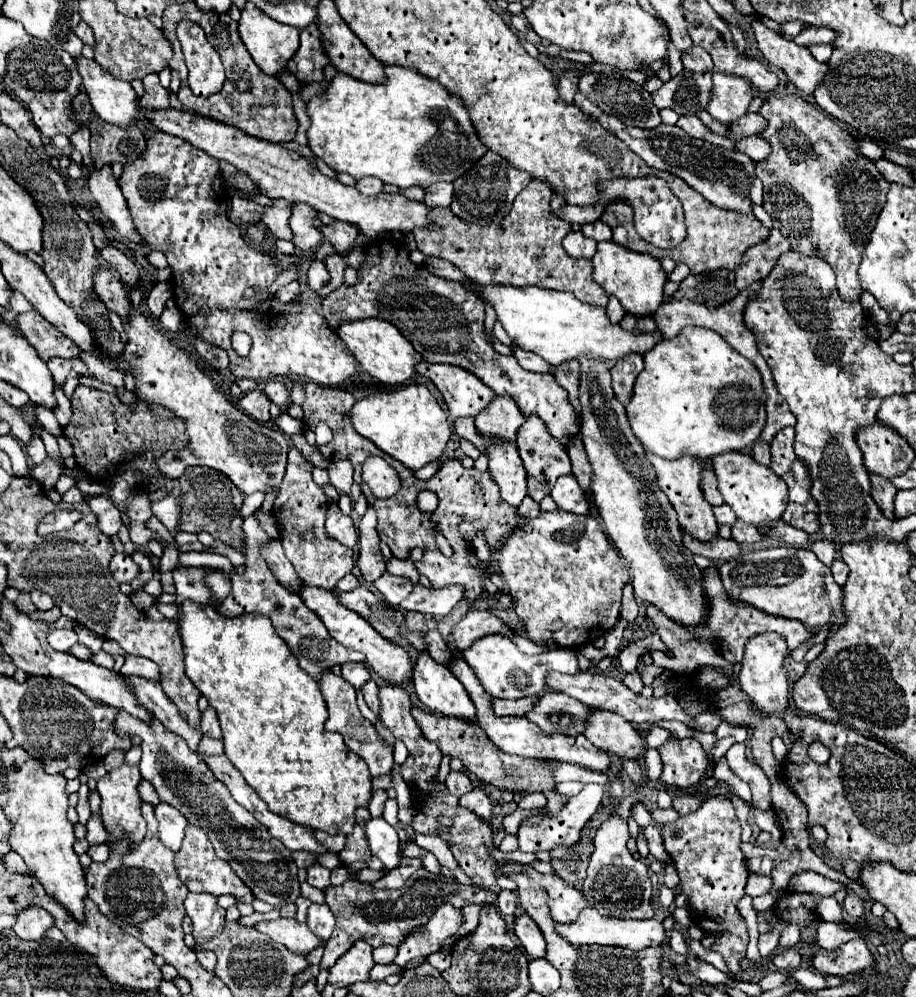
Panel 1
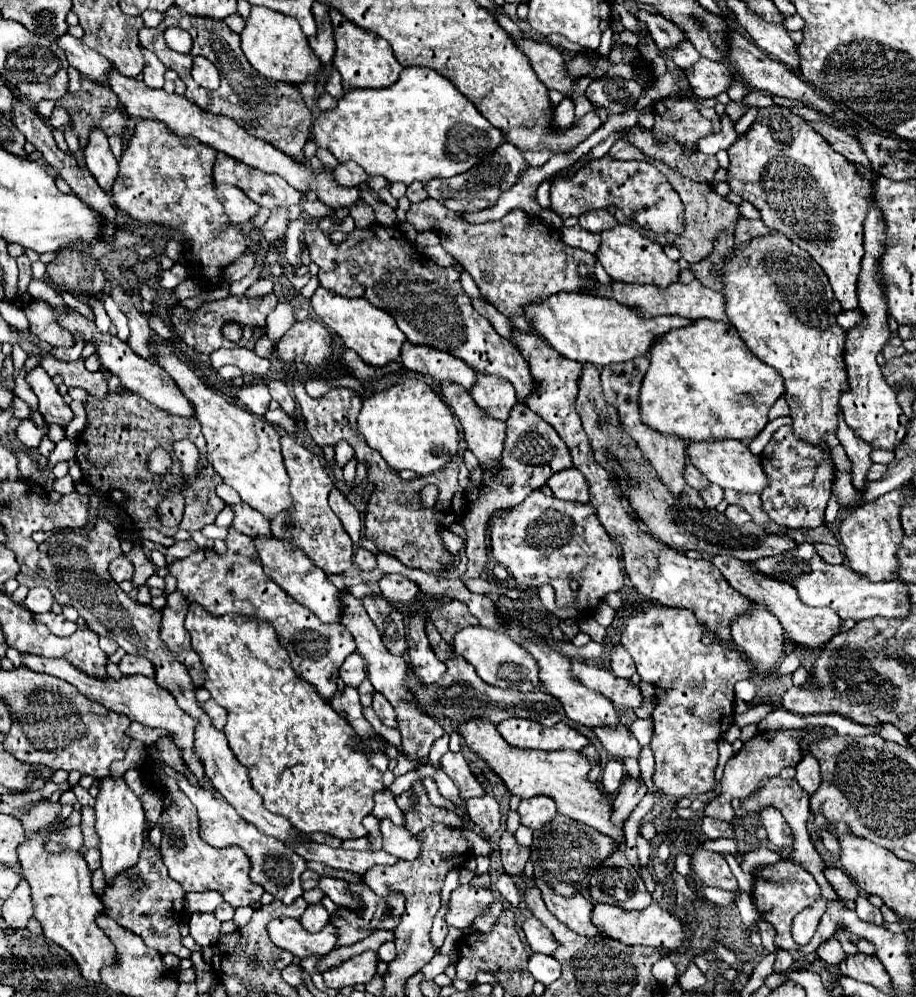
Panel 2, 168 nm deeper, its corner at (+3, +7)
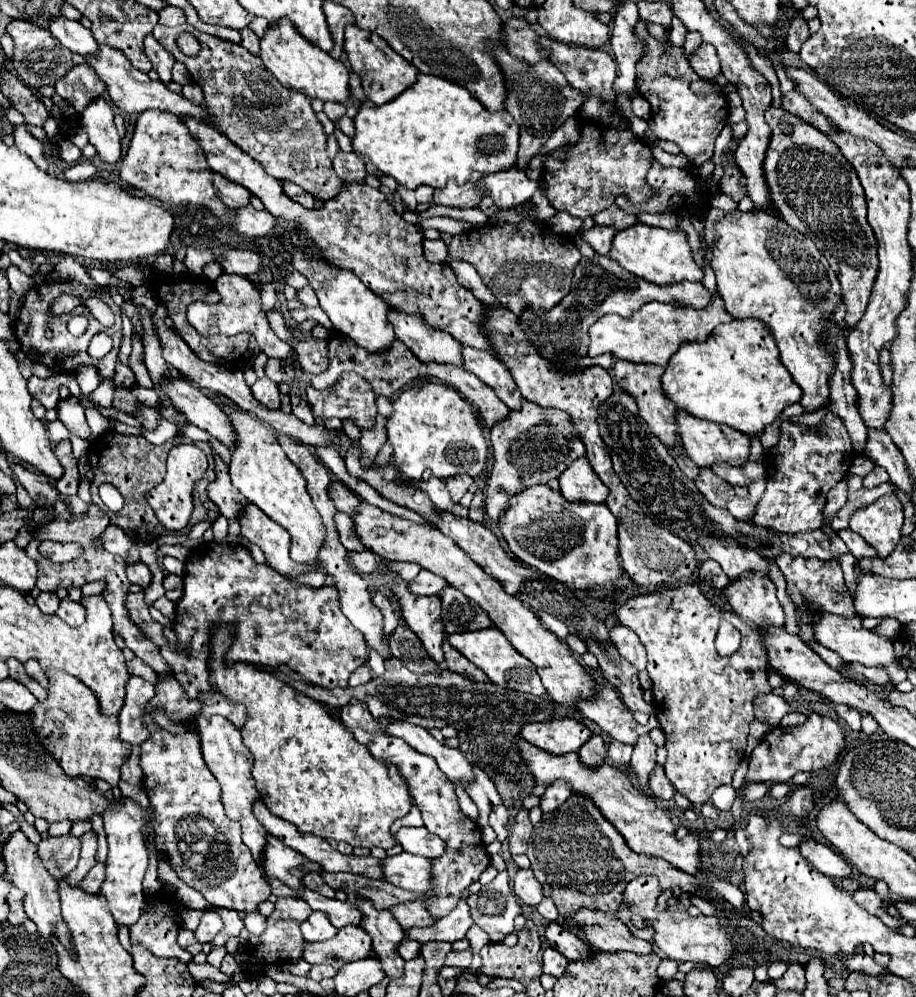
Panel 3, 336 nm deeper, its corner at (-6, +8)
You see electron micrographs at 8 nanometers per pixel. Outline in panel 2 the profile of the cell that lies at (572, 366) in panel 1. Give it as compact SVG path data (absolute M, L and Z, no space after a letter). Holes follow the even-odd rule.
M585 365L585 373L581 377L581 391L577 395L577 411L583 421L585 433L589 435L591 447L595 451L595 461L609 471L607 455L613 455L615 461L625 469L625 473L633 481L637 481L637 487L633 489L625 489L625 485L621 485L621 491L625 493L625 499L629 501L633 513L649 529L649 533L665 541L665 545L669 545L671 549L681 551L681 553L685 551L709 553L707 557L731 555L741 561L757 561L757 559L773 557L773 555L779 555L783 551L791 551L797 547L797 543L789 535L769 533L753 521L745 525L733 525L723 513L719 513L717 509L709 509L693 487L685 487L685 491L679 497L675 497L661 483L655 469L649 465L649 461L637 447L637 441L629 437L629 433L621 427L617 409L603 399L601 379L599 379L599 371L595 365Z

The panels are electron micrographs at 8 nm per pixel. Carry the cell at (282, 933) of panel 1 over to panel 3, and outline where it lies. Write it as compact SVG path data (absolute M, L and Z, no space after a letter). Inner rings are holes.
M346 926L340 928L332 940L324 942L302 942L302 958L310 964L330 964L334 968L342 968L348 962L368 958L372 950L370 934L364 928Z

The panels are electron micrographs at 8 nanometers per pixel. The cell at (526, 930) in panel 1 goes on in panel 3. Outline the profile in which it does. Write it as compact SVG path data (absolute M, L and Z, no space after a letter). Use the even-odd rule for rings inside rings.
M556 922L548 924L546 940L554 950L562 952L568 960L582 960L582 958L590 956L590 946L584 940L580 940L574 932L566 930L564 926L560 926Z

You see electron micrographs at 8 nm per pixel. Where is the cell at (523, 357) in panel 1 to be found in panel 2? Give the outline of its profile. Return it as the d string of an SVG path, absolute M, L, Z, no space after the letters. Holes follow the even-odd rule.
M471 299L471 303L473 303L473 307L475 307L481 315L485 315L485 317L489 319L489 323L491 323L503 337L511 339L513 325L511 325L511 321L509 321L503 313L499 313L499 311L497 311L491 303L487 303L485 299Z

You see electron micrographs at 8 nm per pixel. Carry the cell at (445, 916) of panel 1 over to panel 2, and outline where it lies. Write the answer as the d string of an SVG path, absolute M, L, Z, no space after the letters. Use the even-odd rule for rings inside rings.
M461 885L451 893L449 911L445 915L447 925L465 929L471 927L479 915L489 911L489 905L495 903L495 895L491 887L477 887L477 885Z

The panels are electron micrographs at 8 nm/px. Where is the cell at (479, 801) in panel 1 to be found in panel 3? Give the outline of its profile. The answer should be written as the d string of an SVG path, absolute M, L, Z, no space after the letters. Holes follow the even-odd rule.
M500 804L498 808L492 808L492 812L490 812L490 826L494 828L496 838L500 842L504 842L508 836L508 818L510 816L508 816L508 810L504 804Z

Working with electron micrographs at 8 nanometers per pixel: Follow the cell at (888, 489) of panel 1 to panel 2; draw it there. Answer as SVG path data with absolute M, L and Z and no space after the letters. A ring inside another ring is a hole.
M839 411L839 423L837 423L837 437L839 437L849 461L853 463L853 485L859 491L863 491L867 485L867 469L871 465L869 453L873 451L873 447L869 443L865 443L861 437L857 437L853 429L849 429L841 411Z

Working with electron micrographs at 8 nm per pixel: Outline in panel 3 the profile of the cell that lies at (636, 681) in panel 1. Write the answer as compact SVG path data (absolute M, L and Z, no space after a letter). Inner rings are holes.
M616 624L610 630L610 638L612 638L618 654L624 660L628 660L638 672L646 668L646 650L644 650L642 642L638 640L638 636L630 628L626 628L622 624Z

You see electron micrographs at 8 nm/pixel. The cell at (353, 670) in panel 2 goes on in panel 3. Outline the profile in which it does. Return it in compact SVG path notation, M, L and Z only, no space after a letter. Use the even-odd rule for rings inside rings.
M362 664L362 668L356 668L348 680L350 686L362 686L362 684L368 684L372 680L372 670L368 664Z

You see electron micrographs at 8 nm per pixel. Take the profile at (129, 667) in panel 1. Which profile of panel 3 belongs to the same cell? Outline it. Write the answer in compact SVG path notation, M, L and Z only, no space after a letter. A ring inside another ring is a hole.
M134 658L134 660L130 660L130 662L126 662L126 666L128 666L128 672L130 674L134 674L134 676L140 676L140 678L144 678L144 680L148 680L148 682L152 682L152 684L156 684L160 678L158 678L158 674L144 662L144 660L138 660L138 658Z

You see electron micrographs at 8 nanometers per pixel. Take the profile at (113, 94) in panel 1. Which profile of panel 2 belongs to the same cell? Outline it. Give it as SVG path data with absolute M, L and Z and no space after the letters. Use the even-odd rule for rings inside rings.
M69 33L61 35L57 39L59 49L65 51L67 61L71 67L75 67L81 75L89 77L91 81L97 81L99 85L107 85L107 69L109 61L101 55L97 55L91 47L87 47L81 39L71 37Z

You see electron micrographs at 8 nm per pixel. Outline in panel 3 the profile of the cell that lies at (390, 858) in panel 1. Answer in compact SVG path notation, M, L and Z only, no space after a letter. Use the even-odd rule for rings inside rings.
M402 826L394 834L394 838L404 848L404 852L426 856L426 858L438 858L444 852L444 846L446 846L438 836L430 834L424 826L422 828L406 828L406 826Z

